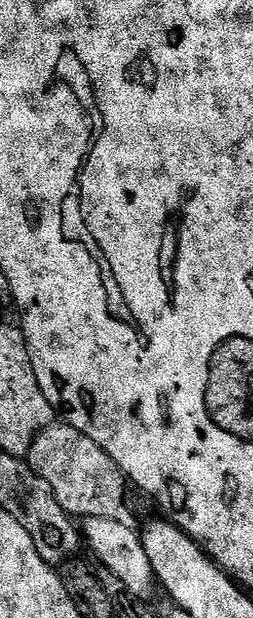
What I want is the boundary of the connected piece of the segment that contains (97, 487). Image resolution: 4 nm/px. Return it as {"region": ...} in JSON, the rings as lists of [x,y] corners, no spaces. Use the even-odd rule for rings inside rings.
{"region":[[[53,423],[37,433],[26,458],[28,466],[46,483],[50,483],[50,491],[68,516],[73,519],[97,517],[98,519],[114,519],[114,523],[122,523],[126,527],[136,529],[136,513],[132,510],[132,501],[128,498],[130,482],[124,473],[90,439],[90,435],[82,435],[73,425]]]}

